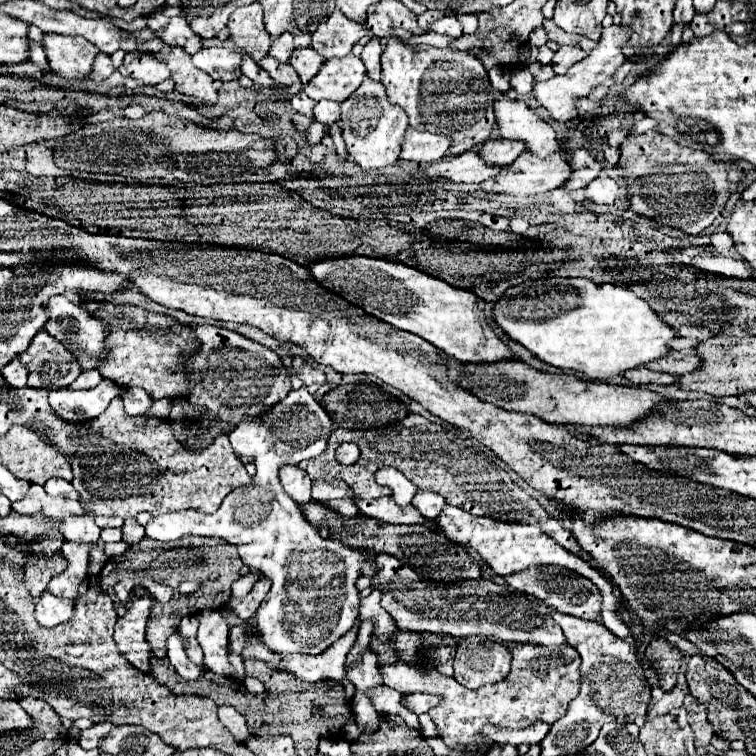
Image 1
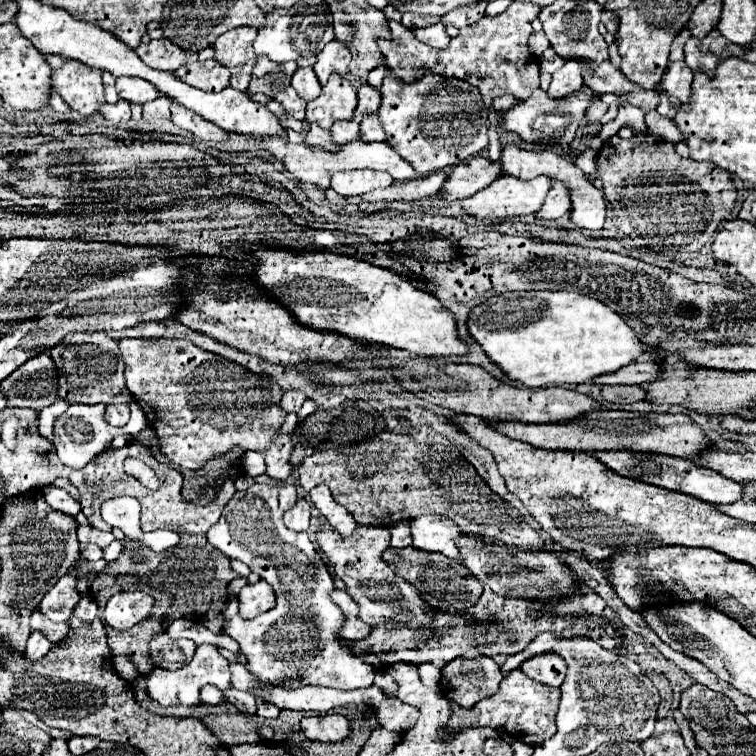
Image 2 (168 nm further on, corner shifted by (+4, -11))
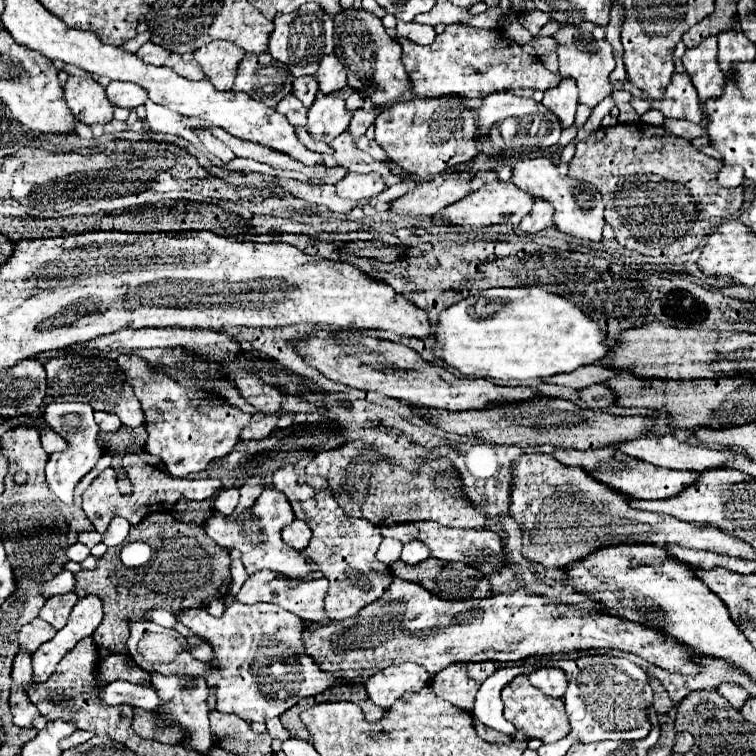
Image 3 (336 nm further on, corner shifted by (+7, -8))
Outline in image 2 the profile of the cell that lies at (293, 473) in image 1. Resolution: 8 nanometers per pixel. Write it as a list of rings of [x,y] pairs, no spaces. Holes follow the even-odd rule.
[[[298,497],[298,501],[284,513],[284,525],[294,531],[308,531],[310,527],[310,503],[304,497]]]

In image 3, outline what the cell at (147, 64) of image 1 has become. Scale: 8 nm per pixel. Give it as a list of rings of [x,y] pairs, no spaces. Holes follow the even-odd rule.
[[[111,82],[105,88],[105,94],[113,106],[127,108],[127,110],[135,110],[147,100],[147,92],[131,82]]]

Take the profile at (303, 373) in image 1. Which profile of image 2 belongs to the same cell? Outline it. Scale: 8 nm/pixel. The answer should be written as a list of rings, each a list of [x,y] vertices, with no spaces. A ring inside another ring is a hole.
[[[290,389],[290,391],[286,391],[284,397],[282,397],[282,407],[284,407],[288,413],[290,413],[290,411],[296,411],[296,413],[298,413],[304,401],[306,401],[306,395],[304,395],[302,391]]]

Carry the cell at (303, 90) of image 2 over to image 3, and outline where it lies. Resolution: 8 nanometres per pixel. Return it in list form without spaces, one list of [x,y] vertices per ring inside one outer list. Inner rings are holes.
[[[315,76],[295,78],[295,82],[293,82],[293,96],[297,96],[303,102],[303,106],[309,108],[315,102],[317,92],[319,92],[319,86],[317,86]]]

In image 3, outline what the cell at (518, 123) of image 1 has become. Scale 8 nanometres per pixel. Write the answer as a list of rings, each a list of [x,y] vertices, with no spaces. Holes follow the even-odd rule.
[[[523,158],[519,162],[515,162],[513,166],[513,178],[511,182],[521,188],[523,192],[535,196],[535,198],[543,198],[547,200],[553,210],[553,222],[555,226],[565,232],[571,238],[579,238],[579,240],[587,240],[587,242],[601,242],[603,236],[603,200],[601,194],[597,190],[581,190],[581,182],[573,180],[573,178],[565,178],[559,176],[555,164],[549,158]]]

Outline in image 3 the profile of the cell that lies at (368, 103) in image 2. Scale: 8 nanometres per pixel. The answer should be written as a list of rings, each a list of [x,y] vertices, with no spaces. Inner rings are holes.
[[[367,106],[367,108],[357,110],[357,112],[353,114],[353,120],[351,120],[351,124],[349,124],[349,130],[347,130],[347,132],[349,132],[353,138],[363,136],[363,134],[367,132],[367,128],[369,128],[369,126],[373,126],[373,122],[375,122],[375,118],[377,118],[377,114],[379,114],[379,110],[375,110],[373,106]]]

